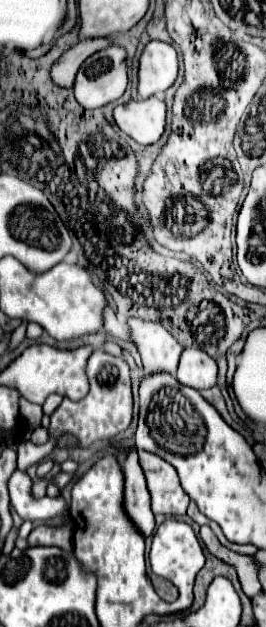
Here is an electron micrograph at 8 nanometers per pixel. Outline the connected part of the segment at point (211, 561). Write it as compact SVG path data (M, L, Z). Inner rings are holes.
M207 551L207 563L205 567L199 571L197 575L197 581L195 581L195 603L191 607L191 611L196 611L205 603L205 597L207 597L207 587L211 585L211 581L215 577L227 577L229 581L233 581L233 585L241 585L239 579L237 579L237 571L235 567L227 565L225 561L213 557L209 551Z

